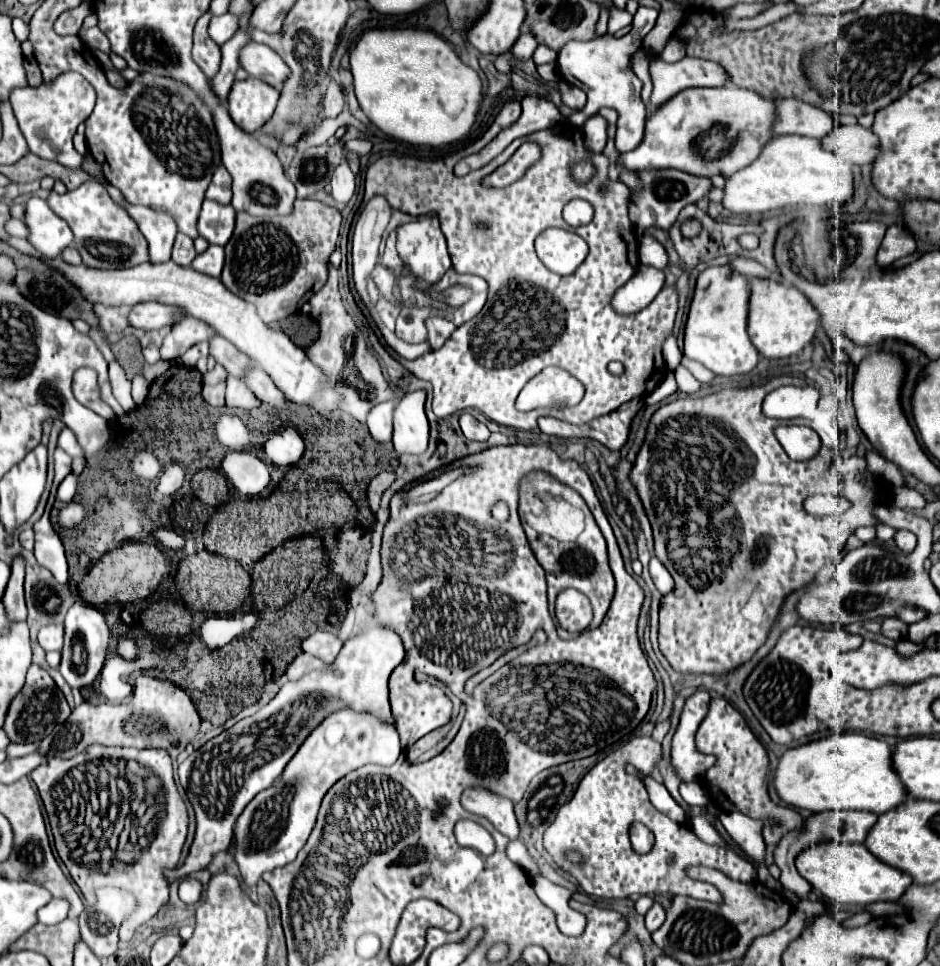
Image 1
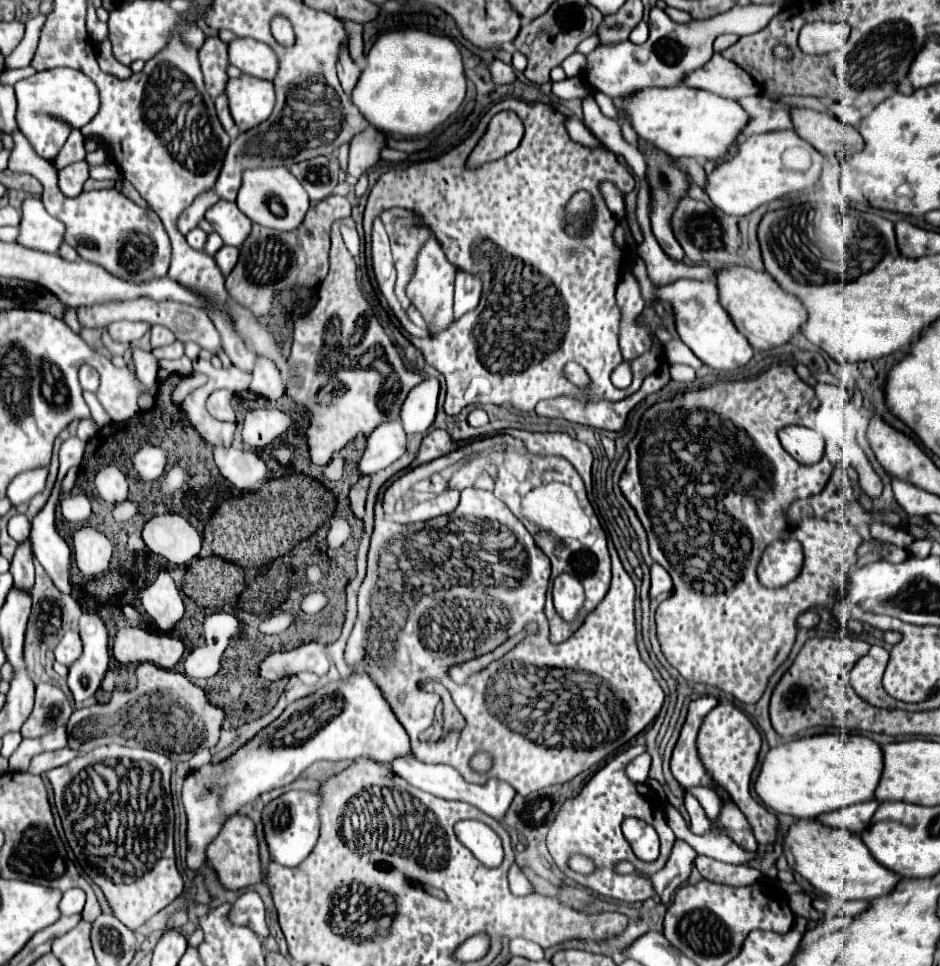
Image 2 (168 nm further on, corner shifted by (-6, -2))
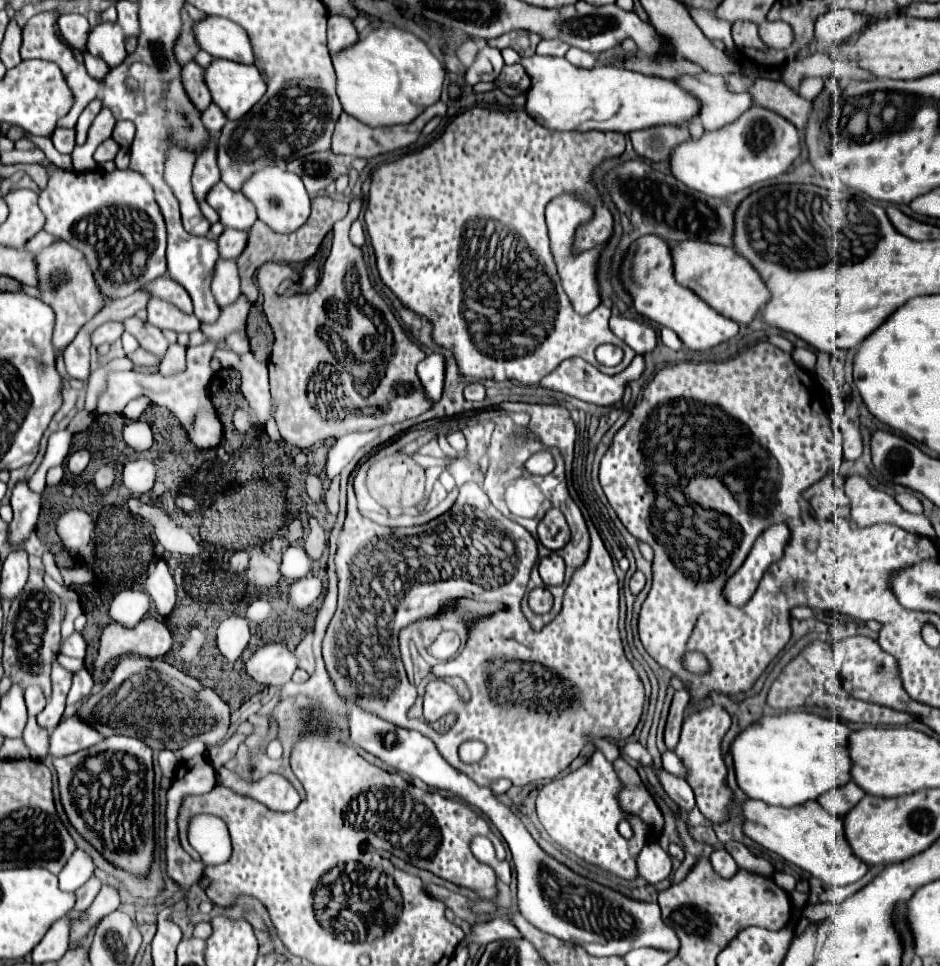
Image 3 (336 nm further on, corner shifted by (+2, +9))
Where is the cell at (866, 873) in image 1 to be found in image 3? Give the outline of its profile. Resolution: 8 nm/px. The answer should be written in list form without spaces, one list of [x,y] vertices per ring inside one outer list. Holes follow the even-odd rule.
[[[747,800],[743,804],[743,814],[743,830],[749,838],[829,886],[845,886],[851,882],[859,882],[869,872],[869,864],[863,864],[863,860],[859,860],[847,844],[843,818],[831,816],[815,800],[793,808],[771,806],[761,800]]]

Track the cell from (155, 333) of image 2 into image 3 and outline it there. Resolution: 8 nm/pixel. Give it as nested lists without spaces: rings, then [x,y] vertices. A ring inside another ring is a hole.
[[[149,300],[147,322],[157,326],[159,330],[175,330],[175,332],[195,332],[201,326],[195,316],[187,316],[163,300]]]

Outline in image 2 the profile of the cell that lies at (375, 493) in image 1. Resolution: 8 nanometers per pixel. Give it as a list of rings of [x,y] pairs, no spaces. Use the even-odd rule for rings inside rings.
[[[361,477],[351,489],[349,489],[349,505],[351,511],[355,513],[355,517],[363,517],[363,505],[365,505],[365,495],[367,495],[367,487],[369,487],[369,477]]]

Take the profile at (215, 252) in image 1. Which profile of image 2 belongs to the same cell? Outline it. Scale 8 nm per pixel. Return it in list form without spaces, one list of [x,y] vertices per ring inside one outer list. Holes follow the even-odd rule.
[[[223,245],[215,255],[215,261],[225,277],[233,271],[237,259],[239,259],[239,247],[229,247],[229,245]]]

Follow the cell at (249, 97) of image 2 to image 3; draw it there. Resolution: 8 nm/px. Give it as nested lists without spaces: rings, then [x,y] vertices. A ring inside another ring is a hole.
[[[213,60],[205,70],[205,82],[211,90],[213,102],[223,110],[229,120],[239,120],[247,114],[265,94],[265,80],[255,66]]]

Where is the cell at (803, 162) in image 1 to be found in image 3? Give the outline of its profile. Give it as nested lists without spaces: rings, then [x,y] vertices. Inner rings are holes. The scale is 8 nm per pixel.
[[[755,106],[733,124],[705,132],[701,140],[679,144],[669,158],[669,164],[673,176],[689,188],[695,188],[697,192],[713,198],[727,198],[735,192],[751,188],[757,182],[781,176],[789,170],[799,154],[801,138],[797,134],[797,128],[783,116]]]

